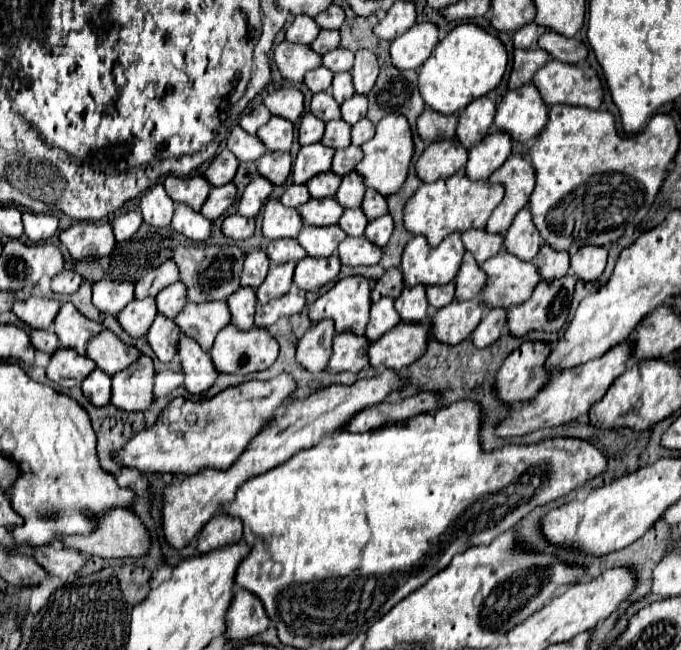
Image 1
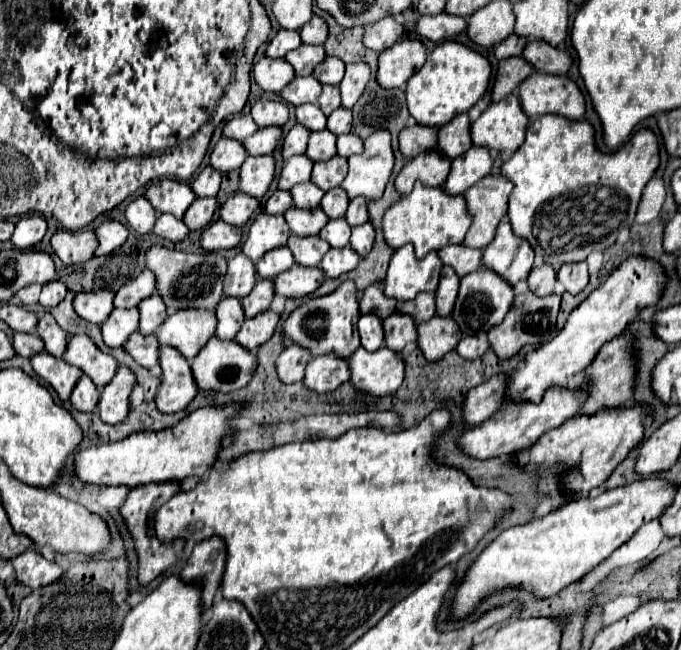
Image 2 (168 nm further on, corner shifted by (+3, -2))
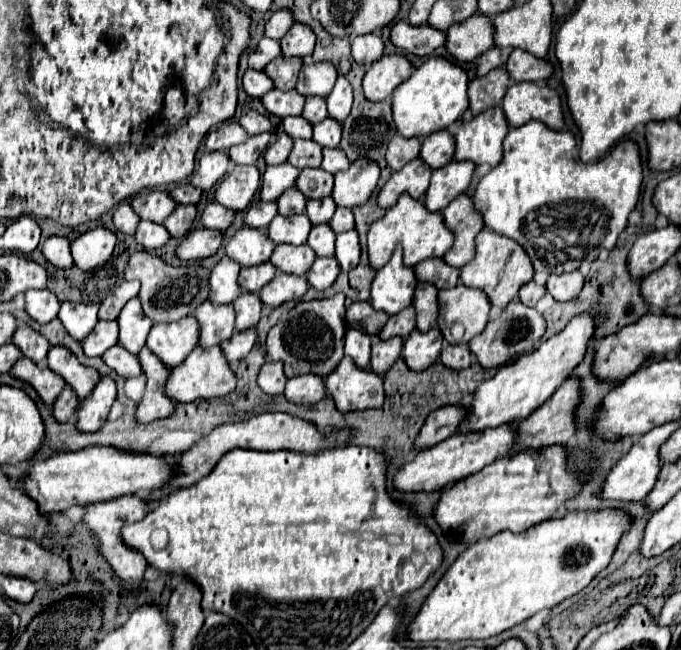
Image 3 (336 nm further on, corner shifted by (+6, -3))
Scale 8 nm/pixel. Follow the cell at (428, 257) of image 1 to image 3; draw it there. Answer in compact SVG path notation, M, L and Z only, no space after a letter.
M397 248L393 252L393 258L375 274L371 286L373 308L383 310L391 316L401 312L403 308L411 306L417 282L419 280L415 276L415 270L403 264L403 252Z

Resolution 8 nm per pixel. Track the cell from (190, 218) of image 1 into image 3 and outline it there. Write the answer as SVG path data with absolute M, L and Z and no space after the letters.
M141 220L135 232L135 240L145 248L145 250L155 250L165 246L171 236L167 232L167 228L163 224L157 222L149 222L149 220Z

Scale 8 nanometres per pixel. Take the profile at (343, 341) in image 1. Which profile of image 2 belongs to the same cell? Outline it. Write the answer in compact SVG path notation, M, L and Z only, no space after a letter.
M322 355L308 363L302 383L310 391L328 393L338 389L348 379L350 379L350 371L346 359L340 359L336 355Z

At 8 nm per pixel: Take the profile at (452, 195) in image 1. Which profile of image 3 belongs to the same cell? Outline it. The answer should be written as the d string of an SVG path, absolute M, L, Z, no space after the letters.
M403 194L395 206L387 210L383 218L373 222L367 236L367 248L369 248L369 262L375 270L387 264L387 260L393 256L395 248L403 248L403 262L405 266L415 266L421 260L443 256L451 244L453 244L453 232L445 226L441 212L429 212L421 200L411 198L409 194Z

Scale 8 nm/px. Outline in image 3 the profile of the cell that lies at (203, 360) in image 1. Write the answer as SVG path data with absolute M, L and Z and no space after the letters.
M143 348L139 352L139 360L143 372L147 374L147 388L137 406L137 420L153 422L169 418L177 408L177 404L165 394L165 384L171 374L171 368L165 368L165 364L153 352L149 352L149 348Z

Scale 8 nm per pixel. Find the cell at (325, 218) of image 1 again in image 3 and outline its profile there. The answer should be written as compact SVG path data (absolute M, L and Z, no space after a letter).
M305 214L275 216L267 228L269 238L275 244L305 244L313 224Z

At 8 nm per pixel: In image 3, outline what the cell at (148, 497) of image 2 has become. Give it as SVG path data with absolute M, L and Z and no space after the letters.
M121 496L121 498L113 498L113 500L107 500L107 502L97 502L97 504L87 506L87 512L83 516L87 528L99 538L103 556L111 564L113 572L119 578L123 578L125 582L129 582L129 584L141 584L143 582L143 576L145 576L145 570L149 568L149 564L145 562L145 556L139 550L129 548L121 540L121 528L125 524L135 522L135 520L141 518L141 506L147 506L147 502L141 500L139 496Z

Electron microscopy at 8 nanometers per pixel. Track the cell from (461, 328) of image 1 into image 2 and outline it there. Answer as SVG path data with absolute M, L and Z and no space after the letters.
M432 317L430 321L424 321L416 327L418 331L418 349L428 361L438 361L446 353L450 353L462 333L452 317Z

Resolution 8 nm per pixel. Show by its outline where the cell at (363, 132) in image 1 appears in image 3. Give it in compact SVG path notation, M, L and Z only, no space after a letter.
M323 148L321 168L331 172L331 174L337 174L337 172L349 168L349 160L347 160L347 156L345 156L345 152L341 148Z

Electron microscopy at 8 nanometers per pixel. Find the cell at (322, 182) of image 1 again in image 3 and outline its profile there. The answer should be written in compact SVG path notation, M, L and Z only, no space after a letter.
M289 188L287 192L283 192L281 198L277 198L277 206L279 206L279 214L283 216L305 214L307 198L301 192L297 192L297 188Z

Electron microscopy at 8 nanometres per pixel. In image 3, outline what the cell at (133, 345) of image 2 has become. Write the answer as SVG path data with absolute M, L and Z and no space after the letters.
M119 344L109 348L105 354L103 354L103 360L107 366L111 366L119 376L123 378L131 378L131 376L139 376L143 370L141 370L141 364L137 360L135 354L127 352L125 348L121 348Z

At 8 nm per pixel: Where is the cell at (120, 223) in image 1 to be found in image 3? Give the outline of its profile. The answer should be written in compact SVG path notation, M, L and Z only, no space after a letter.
M101 226L81 234L71 244L71 254L73 254L75 266L79 266L81 270L93 270L95 266L109 260L115 244L117 244L115 232L101 228Z

